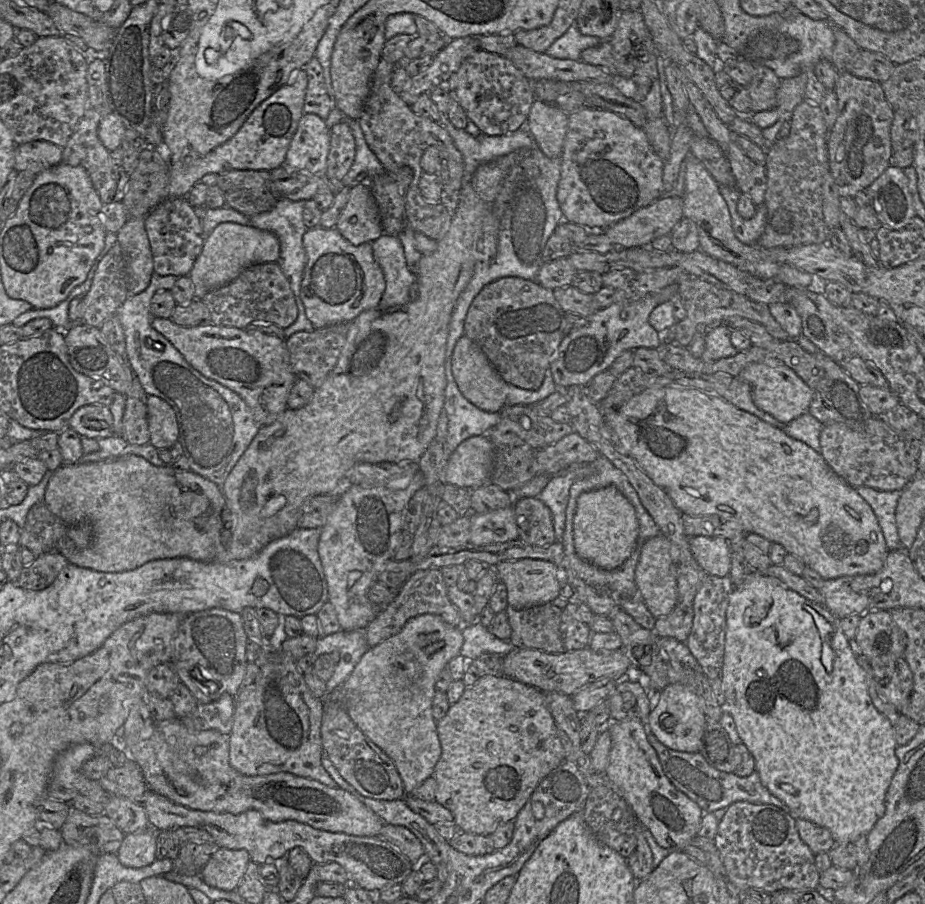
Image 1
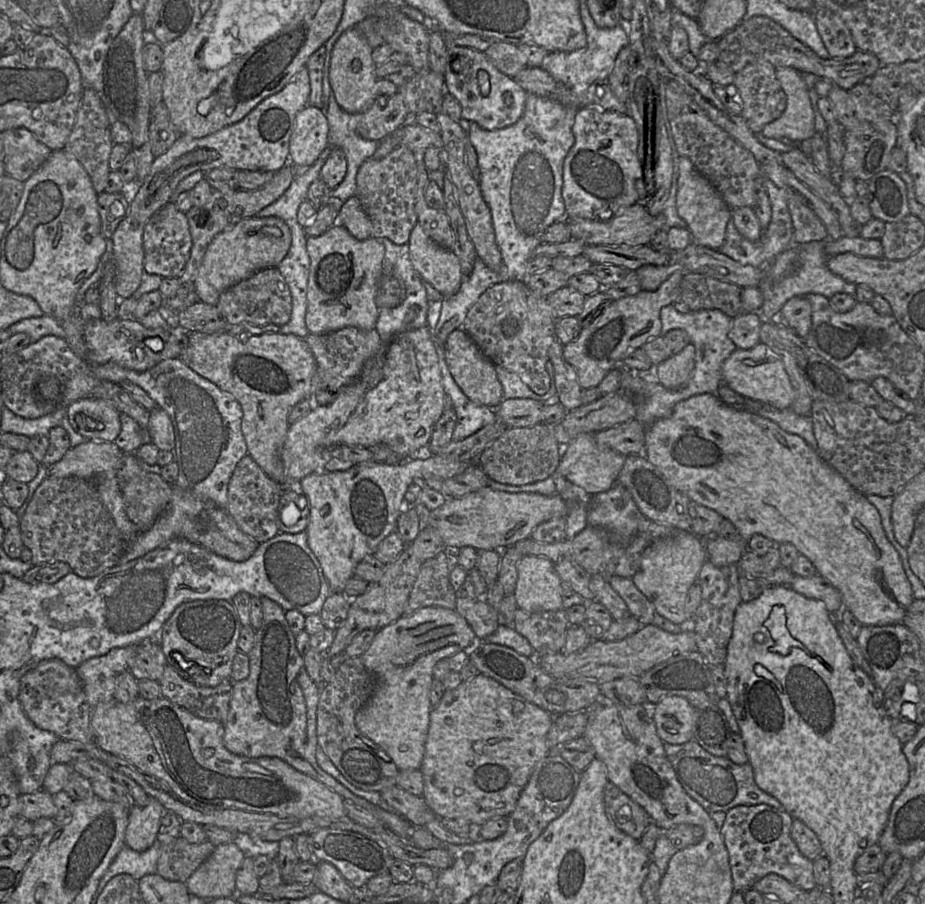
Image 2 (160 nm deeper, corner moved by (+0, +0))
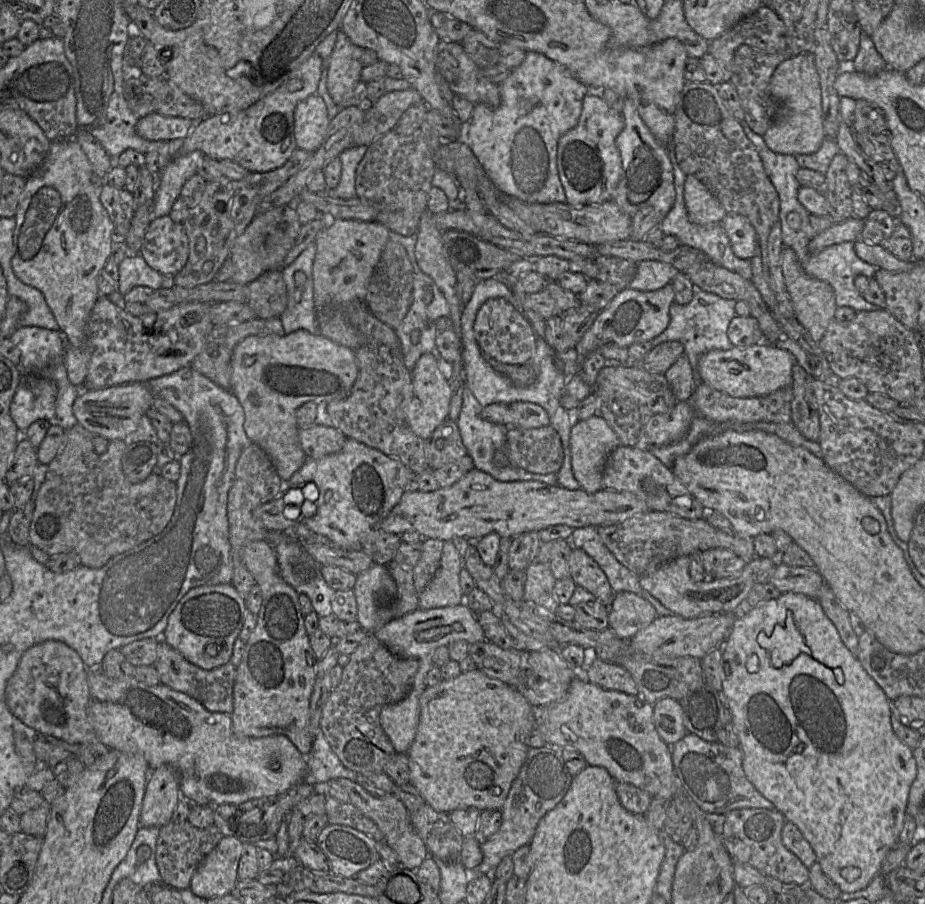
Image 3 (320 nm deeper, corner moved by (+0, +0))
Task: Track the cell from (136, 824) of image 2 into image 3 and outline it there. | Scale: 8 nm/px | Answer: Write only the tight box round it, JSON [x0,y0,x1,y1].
[140,765,181,828]

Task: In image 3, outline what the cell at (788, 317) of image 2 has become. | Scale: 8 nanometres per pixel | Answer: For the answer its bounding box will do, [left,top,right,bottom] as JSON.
[781,247,837,343]

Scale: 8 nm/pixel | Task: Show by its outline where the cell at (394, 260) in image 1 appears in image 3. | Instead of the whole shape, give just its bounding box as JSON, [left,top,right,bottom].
[389,232,450,371]

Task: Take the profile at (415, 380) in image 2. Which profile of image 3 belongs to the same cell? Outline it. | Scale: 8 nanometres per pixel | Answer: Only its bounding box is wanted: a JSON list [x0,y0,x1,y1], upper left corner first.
[405,353,452,440]

